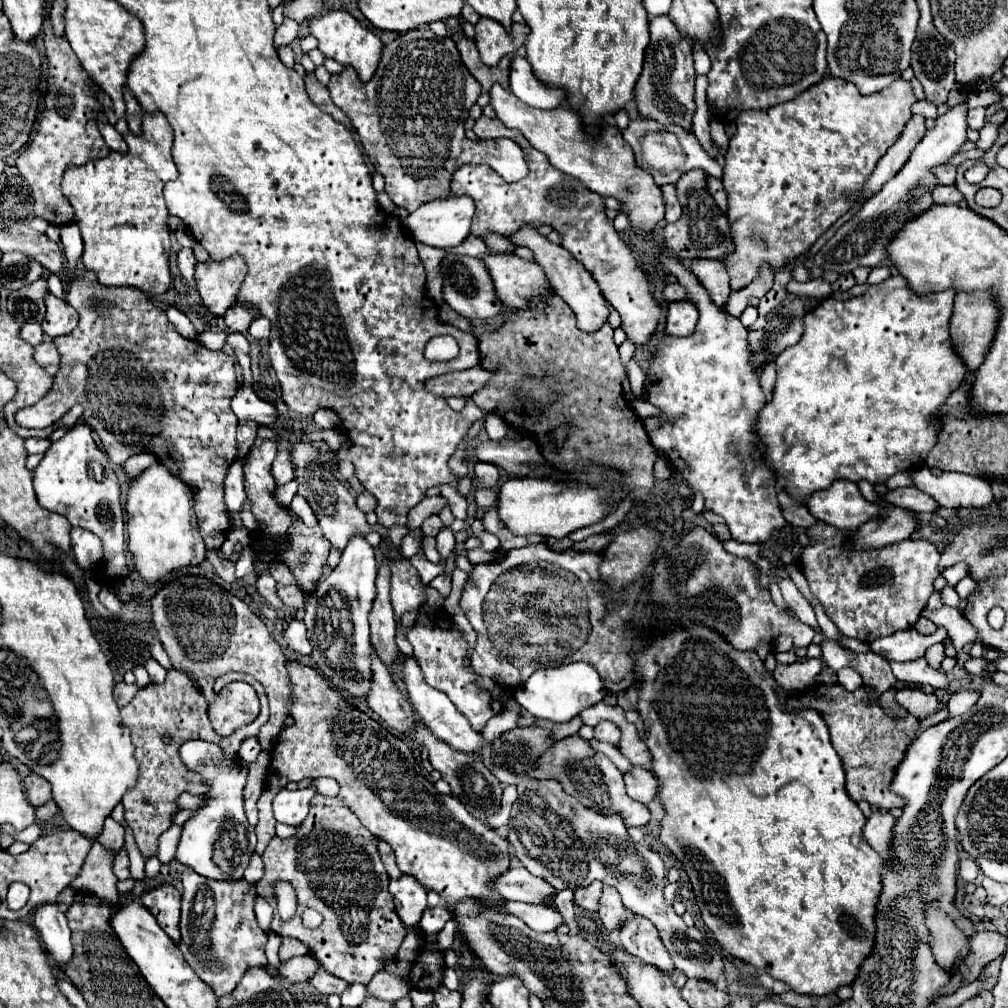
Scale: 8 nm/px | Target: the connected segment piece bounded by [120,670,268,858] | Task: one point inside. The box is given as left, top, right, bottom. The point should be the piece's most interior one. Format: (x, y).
(174, 707)

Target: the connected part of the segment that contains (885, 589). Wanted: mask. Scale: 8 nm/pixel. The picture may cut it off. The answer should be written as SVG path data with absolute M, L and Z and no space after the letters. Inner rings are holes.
M818 522L816 526L808 528L808 536L810 536L812 542L810 542L806 548L802 548L802 560L804 560L804 562L802 562L802 572L804 572L806 580L808 580L812 594L816 596L818 602L824 606L826 616L836 624L836 628L838 628L844 636L852 636L852 638L858 638L858 640L862 640L862 642L872 642L872 640L876 640L876 638L880 638L880 636L890 636L890 634L894 634L894 632L898 632L898 630L908 630L908 628L912 628L914 622L920 618L922 610L926 608L930 594L934 592L934 580L940 576L940 570L938 570L940 552L936 550L936 546L934 546L932 542L928 542L928 540L922 540L922 538L918 538L918 540L910 540L910 538L908 538L908 540L902 540L902 542L898 542L898 544L884 546L882 550L866 550L866 552L850 552L850 554L846 554L846 552L842 550L842 542L844 542L846 534L848 534L848 532L844 532L844 530L838 530L838 528L834 528L834 526L828 526L828 524L824 524L824 522Z

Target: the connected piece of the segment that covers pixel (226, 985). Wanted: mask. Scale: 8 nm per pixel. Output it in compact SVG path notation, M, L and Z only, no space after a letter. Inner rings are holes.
M194 870L182 872L182 916L180 916L180 942L178 948L190 968L212 986L214 994L222 998L232 992L236 982L250 966L266 966L264 946L268 934L258 926L254 916L254 902L258 894L254 884L240 880L214 882L202 878Z

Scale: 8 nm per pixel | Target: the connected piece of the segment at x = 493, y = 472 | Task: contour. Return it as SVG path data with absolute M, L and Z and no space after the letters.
M476 462L474 464L474 472L476 472L476 484L484 486L484 488L496 488L500 472L498 466L488 464L488 462Z

